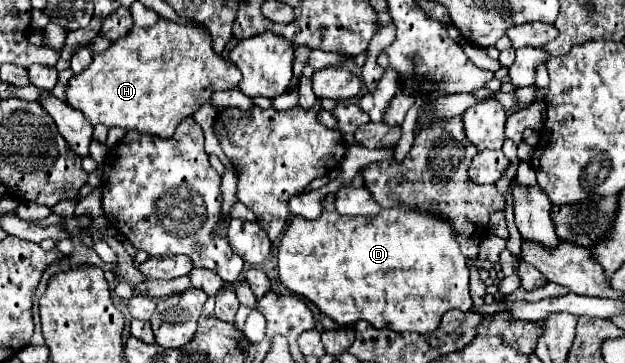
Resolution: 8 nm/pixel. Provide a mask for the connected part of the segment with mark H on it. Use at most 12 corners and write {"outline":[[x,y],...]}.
{"outline":[[159,18],[65,88],[91,126],[171,138],[241,72]]}

